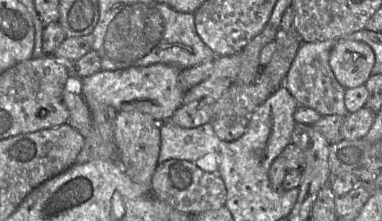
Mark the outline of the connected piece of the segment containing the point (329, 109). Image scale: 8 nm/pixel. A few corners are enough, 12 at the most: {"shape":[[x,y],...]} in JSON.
{"shape":[[338,39],[302,42],[282,86],[322,116],[350,114],[329,65]]}

